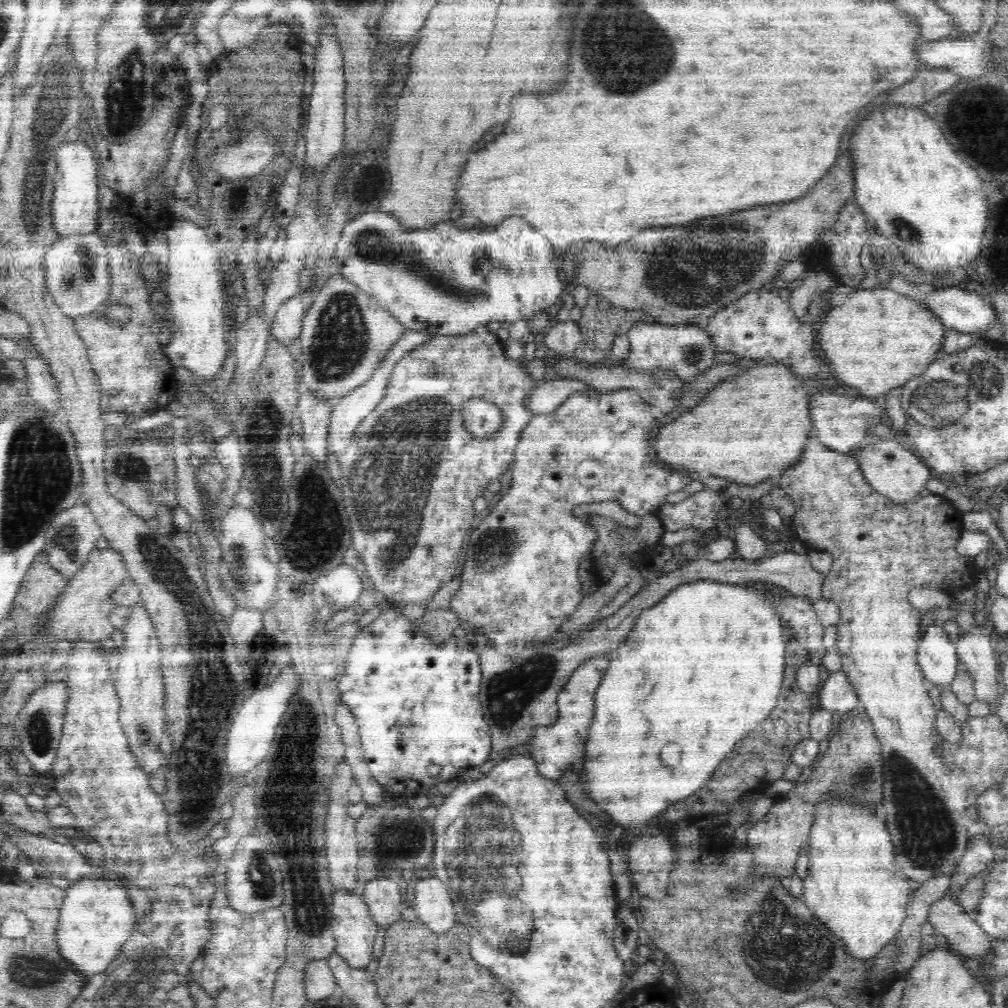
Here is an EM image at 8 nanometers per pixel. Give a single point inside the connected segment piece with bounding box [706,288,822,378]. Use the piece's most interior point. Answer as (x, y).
(761, 326)

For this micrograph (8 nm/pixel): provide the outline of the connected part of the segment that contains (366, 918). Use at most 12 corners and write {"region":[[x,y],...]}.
{"region":[[333,893],[335,953],[352,968],[374,958],[374,923],[364,897]]}

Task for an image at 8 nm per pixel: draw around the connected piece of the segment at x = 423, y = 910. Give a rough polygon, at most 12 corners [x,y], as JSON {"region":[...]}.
{"region":[[436,876],[410,885],[417,920],[435,933],[457,923],[446,885]]}

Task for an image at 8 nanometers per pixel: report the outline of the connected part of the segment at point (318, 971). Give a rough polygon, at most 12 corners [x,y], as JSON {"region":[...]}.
{"region":[[311,959],[304,974],[305,998],[339,992],[325,959]]}

